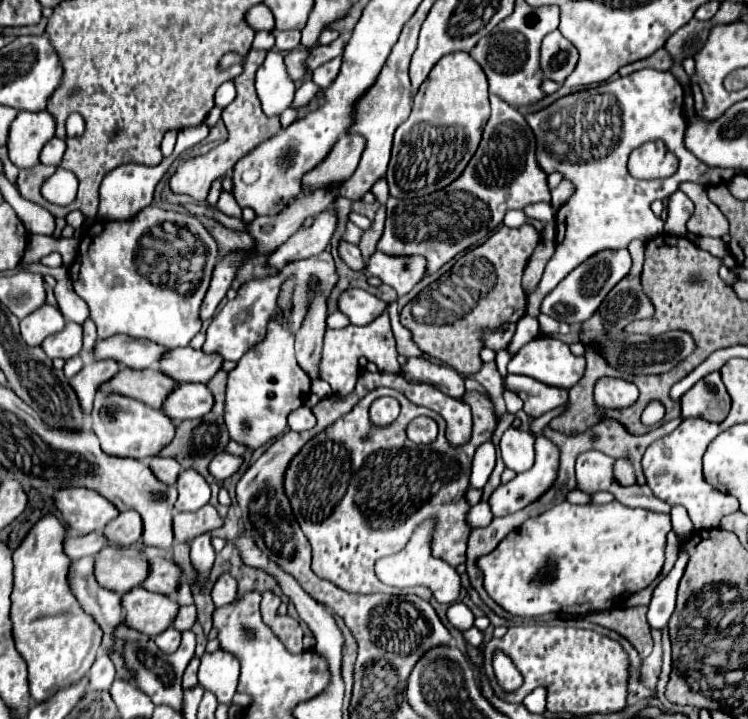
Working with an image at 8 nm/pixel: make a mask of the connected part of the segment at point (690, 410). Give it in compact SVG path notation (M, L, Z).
M712 372L692 386L682 398L682 418L698 416L710 422L722 422L730 410L728 392L720 380L720 372Z

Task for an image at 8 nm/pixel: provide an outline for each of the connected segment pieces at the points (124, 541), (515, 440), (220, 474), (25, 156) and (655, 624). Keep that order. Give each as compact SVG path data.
M134 510L122 512L116 520L106 526L104 534L112 544L132 546L142 538L142 518Z
M508 428L500 440L500 450L506 468L514 472L529 470L535 460L535 437L526 430Z
M222 452L210 462L210 472L212 472L212 476L226 480L226 478L234 476L242 468L242 464L244 464L244 456L234 456L230 452Z
M20 112L10 126L8 152L18 170L34 168L40 164L38 156L44 144L54 136L54 118L48 112Z
M680 536L680 552L678 552L678 560L672 568L672 572L656 586L652 602L648 605L647 622L650 628L654 630L662 630L666 628L676 606L676 590L678 590L678 582L682 578L682 572L688 564L688 556L684 552L684 544L686 544L688 536Z

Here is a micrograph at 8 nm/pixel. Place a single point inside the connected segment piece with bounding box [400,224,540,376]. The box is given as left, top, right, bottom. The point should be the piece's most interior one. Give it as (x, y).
(483, 289)

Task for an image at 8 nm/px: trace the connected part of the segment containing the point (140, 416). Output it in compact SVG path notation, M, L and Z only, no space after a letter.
M106 394L94 400L92 410L92 430L100 440L100 446L110 456L128 458L150 458L156 456L174 438L176 424L162 410L150 408L140 400L126 398L122 394Z

